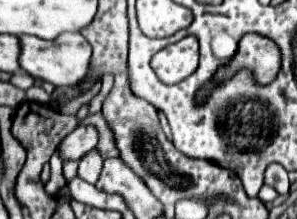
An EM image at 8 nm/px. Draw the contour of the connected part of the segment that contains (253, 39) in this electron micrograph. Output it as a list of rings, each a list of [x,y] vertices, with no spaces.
[[[244,34],[244,38],[238,42],[234,58],[230,58],[224,66],[220,66],[216,76],[198,90],[198,102],[204,104],[208,94],[218,84],[226,82],[240,70],[250,70],[258,86],[270,84],[280,72],[280,48],[276,48],[276,42],[264,38],[262,34]]]

